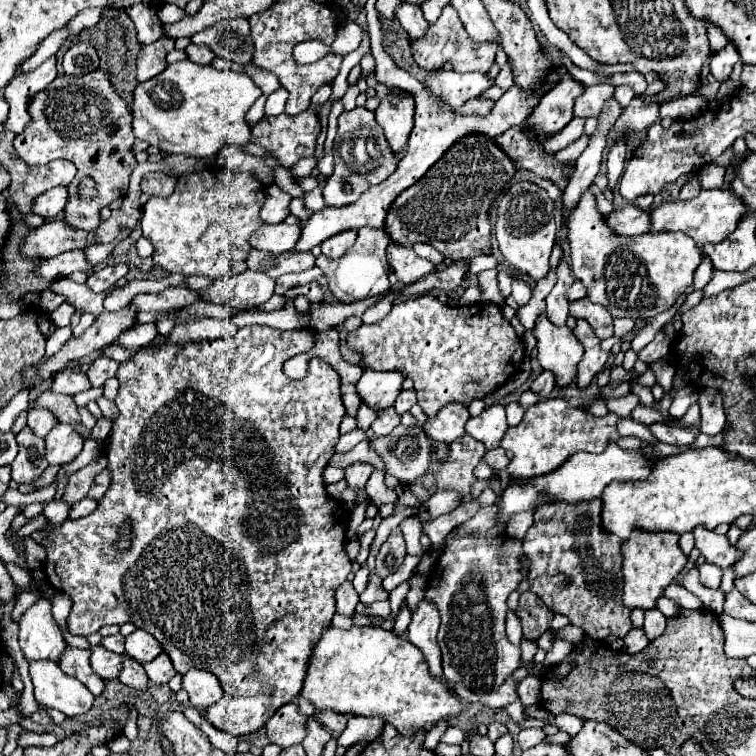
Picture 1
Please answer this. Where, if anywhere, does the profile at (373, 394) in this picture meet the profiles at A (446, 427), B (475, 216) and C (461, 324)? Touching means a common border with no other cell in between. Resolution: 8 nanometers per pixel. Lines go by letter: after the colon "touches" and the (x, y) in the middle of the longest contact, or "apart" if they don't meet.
A: apart
B: apart
C: touches (386, 370)

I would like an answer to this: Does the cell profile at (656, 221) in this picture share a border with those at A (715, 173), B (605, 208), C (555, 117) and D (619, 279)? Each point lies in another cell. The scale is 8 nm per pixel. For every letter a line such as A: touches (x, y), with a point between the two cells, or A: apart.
A: touches (714, 189)
B: apart
C: apart
D: touches (679, 232)

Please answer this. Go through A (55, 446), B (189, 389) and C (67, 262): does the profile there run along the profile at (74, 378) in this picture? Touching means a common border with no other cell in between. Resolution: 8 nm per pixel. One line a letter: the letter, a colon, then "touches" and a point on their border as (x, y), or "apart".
A: apart
B: apart
C: apart

